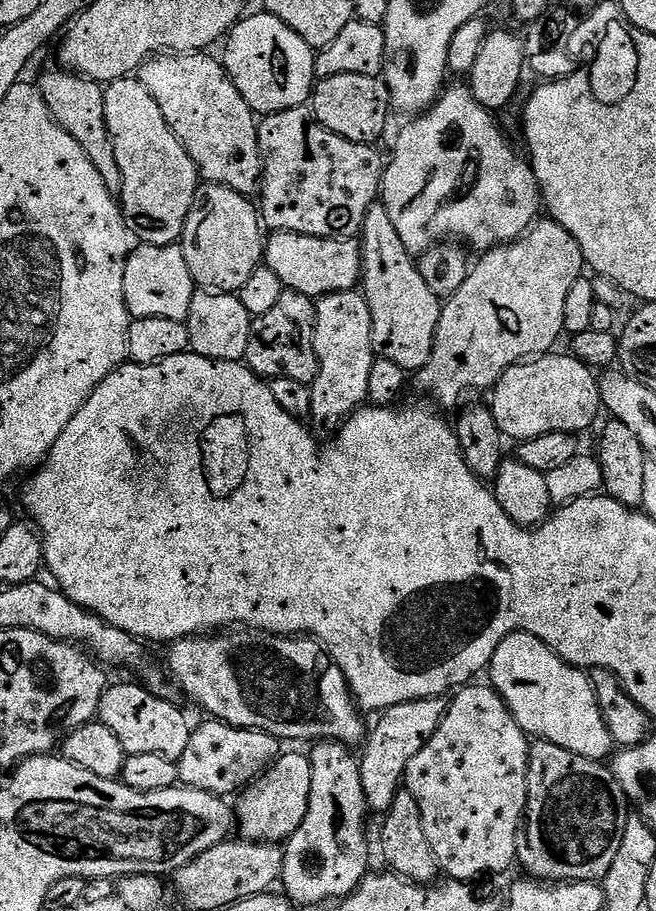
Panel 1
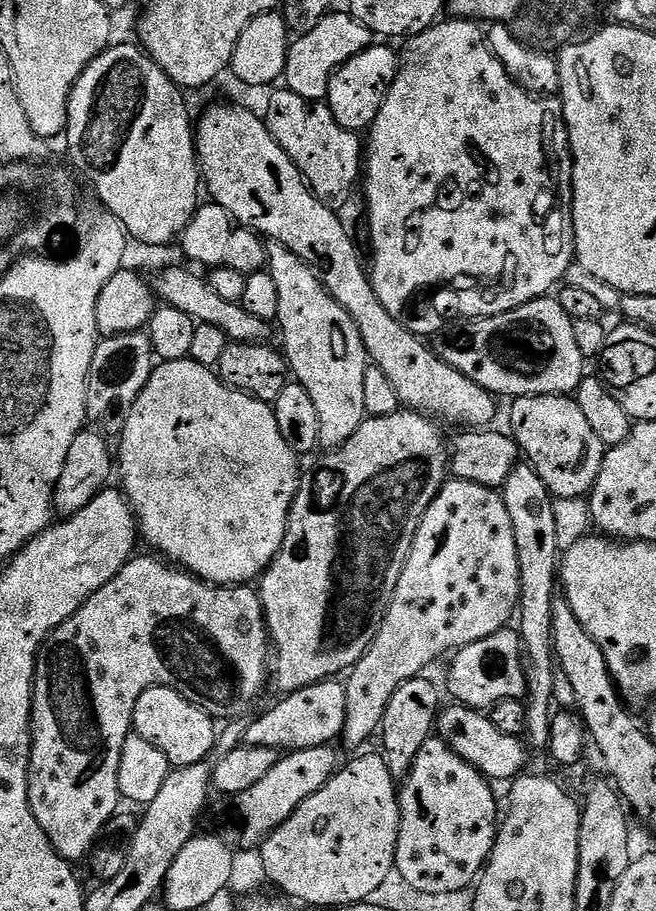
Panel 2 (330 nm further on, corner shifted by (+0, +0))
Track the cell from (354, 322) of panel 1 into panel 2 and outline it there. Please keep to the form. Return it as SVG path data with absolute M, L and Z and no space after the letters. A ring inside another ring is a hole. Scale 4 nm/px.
M272 242L266 248L266 270L270 278L274 278L278 289L278 314L275 323L280 324L280 332L284 335L282 351L287 359L291 375L295 383L301 384L310 394L315 408L318 409L320 423L320 443L325 449L335 450L358 430L364 419L364 403L362 402L362 374L366 374L368 365L368 351L364 349L362 338L358 334L358 326L342 306L326 290L315 270L302 258L294 255L290 249Z

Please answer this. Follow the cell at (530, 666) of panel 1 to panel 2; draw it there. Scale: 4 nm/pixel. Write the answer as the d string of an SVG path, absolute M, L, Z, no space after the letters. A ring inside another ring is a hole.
M505 630L490 638L482 638L461 648L451 660L452 669L448 672L451 699L463 704L465 708L488 710L505 698L521 699L528 691L526 661L522 655L519 635L515 631Z

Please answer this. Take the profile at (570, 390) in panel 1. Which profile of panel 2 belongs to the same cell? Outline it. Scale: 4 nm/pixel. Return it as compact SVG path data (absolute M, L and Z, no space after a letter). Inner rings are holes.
M571 395L566 396L518 396L511 401L512 404L512 428L510 435L526 457L527 463L546 482L546 486L552 492L556 500L562 498L587 497L596 484L598 474L602 470L605 447L594 434L586 414L582 414L582 406Z

